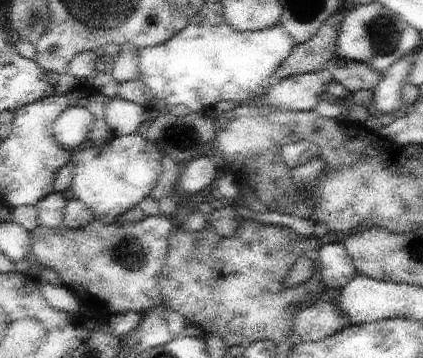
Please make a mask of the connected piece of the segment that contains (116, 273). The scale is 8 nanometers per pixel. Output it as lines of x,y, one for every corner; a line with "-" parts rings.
162,213
134,223
124,221
124,223
102,224
92,220
79,229
63,225
56,229
48,229
40,225
31,232
31,253
34,253
42,265
50,267
51,271
56,271
65,287
69,288
80,299
81,305
90,311
106,317
127,312
140,313
143,316
152,307
163,303
159,285
160,273
167,263
169,242
177,226
175,219

